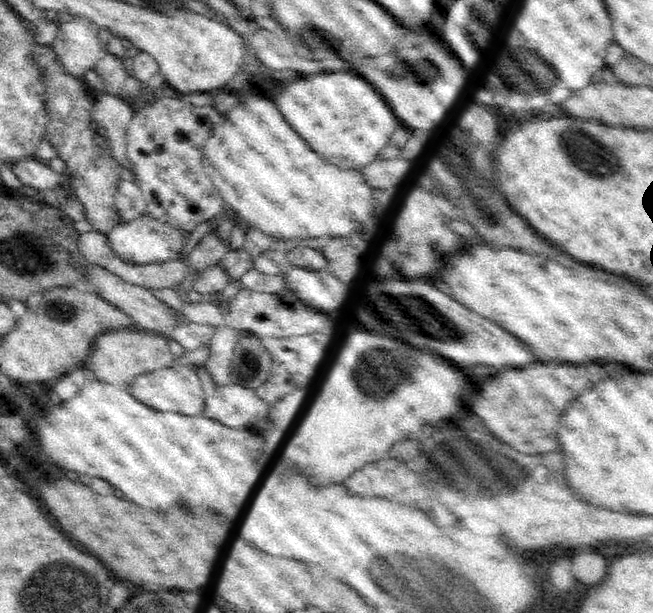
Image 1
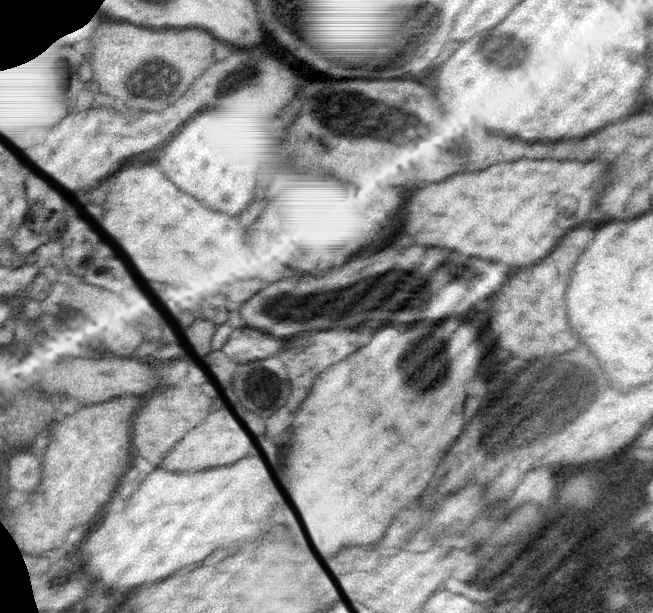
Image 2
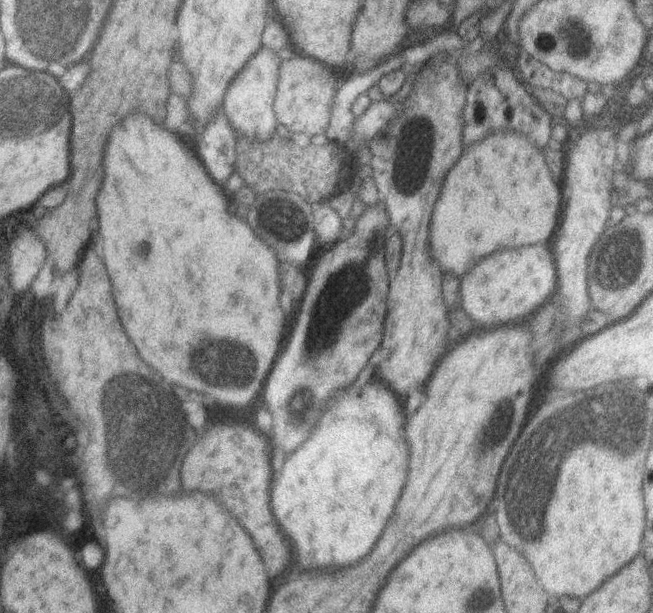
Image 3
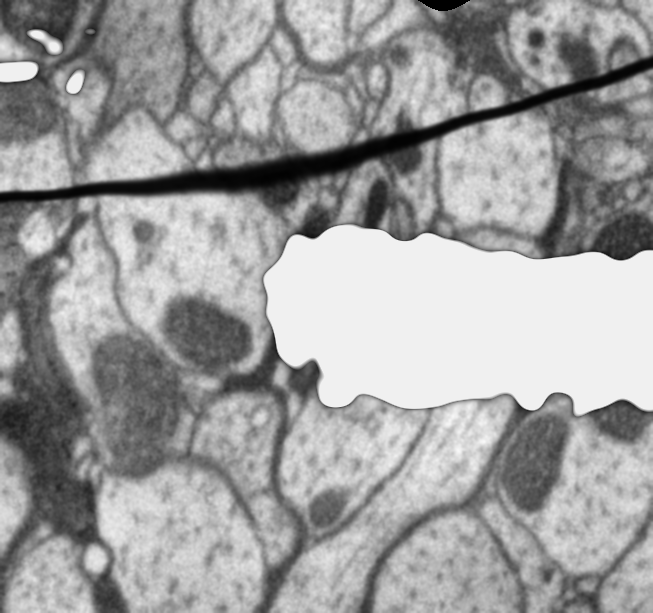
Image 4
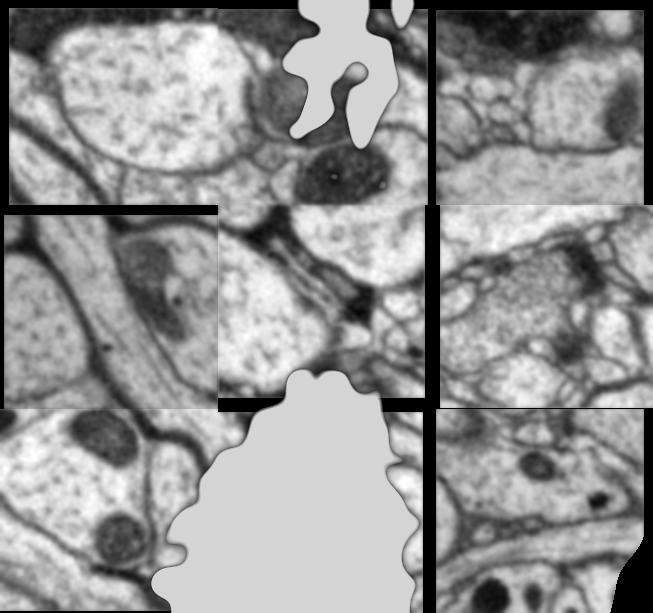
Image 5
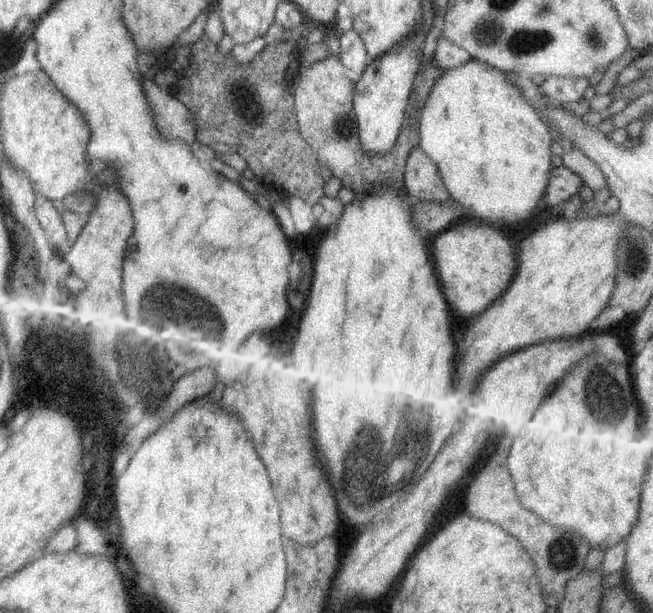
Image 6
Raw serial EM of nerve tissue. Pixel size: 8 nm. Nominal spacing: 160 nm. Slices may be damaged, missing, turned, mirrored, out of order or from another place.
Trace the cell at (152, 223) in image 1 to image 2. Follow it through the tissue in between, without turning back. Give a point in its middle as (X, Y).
(122, 338)

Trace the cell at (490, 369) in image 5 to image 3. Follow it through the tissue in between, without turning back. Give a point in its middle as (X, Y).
(307, 88)

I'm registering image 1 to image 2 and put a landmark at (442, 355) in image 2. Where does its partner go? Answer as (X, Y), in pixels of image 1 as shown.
(387, 383)

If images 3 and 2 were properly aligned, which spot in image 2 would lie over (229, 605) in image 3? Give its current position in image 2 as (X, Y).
(633, 252)

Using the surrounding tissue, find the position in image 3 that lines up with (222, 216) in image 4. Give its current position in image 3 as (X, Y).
(223, 247)

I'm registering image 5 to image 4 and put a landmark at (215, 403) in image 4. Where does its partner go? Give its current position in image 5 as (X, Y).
(259, 173)

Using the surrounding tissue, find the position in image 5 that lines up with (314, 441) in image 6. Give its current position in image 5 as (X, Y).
(216, 249)

